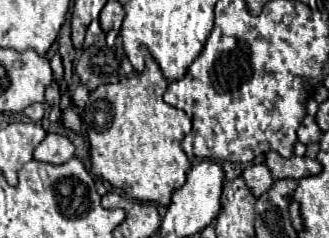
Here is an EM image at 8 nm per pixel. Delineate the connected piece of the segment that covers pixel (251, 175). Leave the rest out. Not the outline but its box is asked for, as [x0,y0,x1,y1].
[243,163,273,197]

